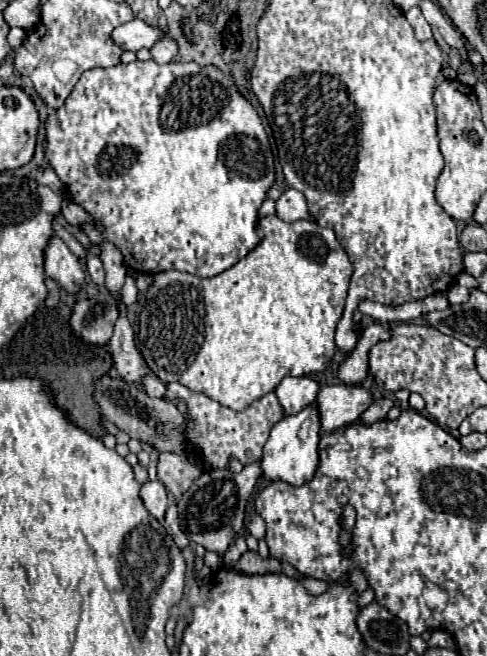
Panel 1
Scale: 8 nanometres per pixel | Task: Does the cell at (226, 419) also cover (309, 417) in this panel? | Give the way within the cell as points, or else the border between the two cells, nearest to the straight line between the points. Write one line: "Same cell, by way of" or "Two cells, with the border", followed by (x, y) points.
Two cells, with the border (261, 460), (271, 429), (284, 416)

